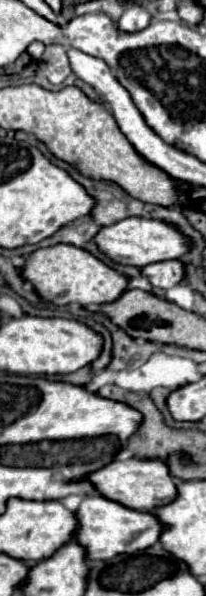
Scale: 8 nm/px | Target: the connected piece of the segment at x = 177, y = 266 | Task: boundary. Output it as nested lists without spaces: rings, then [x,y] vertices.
[[[164,261],[164,263],[150,263],[142,267],[142,275],[154,285],[162,289],[172,289],[182,283],[186,275],[186,265],[182,261]]]

